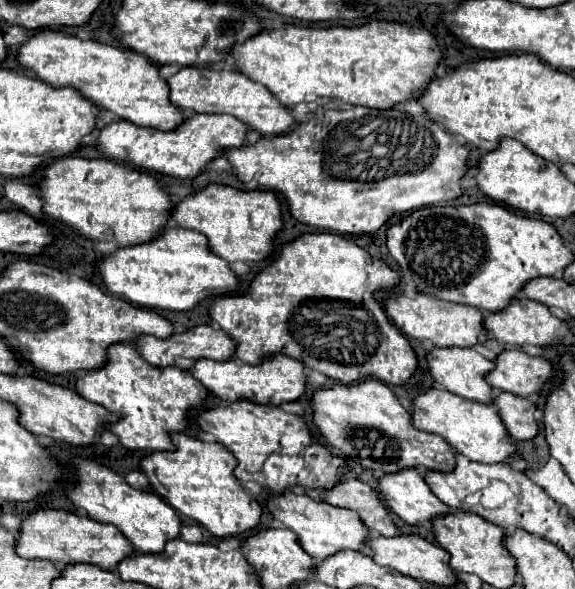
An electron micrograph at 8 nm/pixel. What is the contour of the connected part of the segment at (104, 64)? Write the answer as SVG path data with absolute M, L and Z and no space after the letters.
M37 30L19 46L17 62L51 86L71 86L95 106L117 114L121 120L157 130L173 130L181 124L183 114L169 102L169 88L159 78L157 68L137 52L101 44L95 40L79 40L59 30Z

